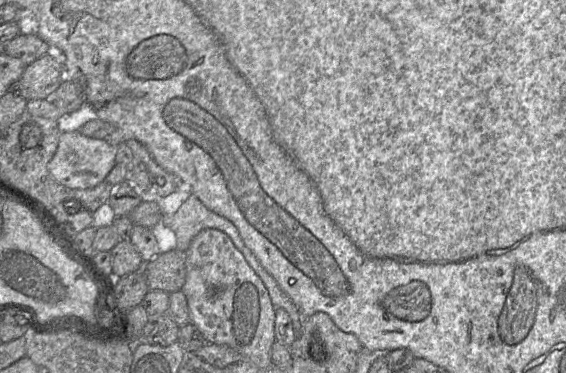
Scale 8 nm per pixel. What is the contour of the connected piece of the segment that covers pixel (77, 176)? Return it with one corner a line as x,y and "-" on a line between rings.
80,131
63,132
47,168
51,176
69,189
92,189
100,184
115,165
116,146
110,140
84,136

